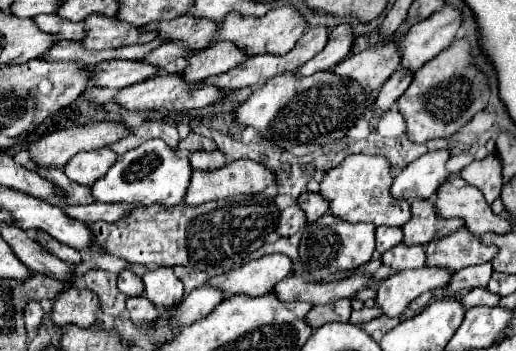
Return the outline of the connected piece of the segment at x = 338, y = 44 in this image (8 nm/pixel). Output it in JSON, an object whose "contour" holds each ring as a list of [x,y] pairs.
{"contour":[[[341,24],[335,30],[329,32],[329,40],[325,44],[325,48],[313,56],[309,62],[305,62],[301,68],[295,70],[295,76],[311,76],[319,70],[331,70],[335,64],[339,64],[345,56],[351,54],[351,26],[349,24]]]}

